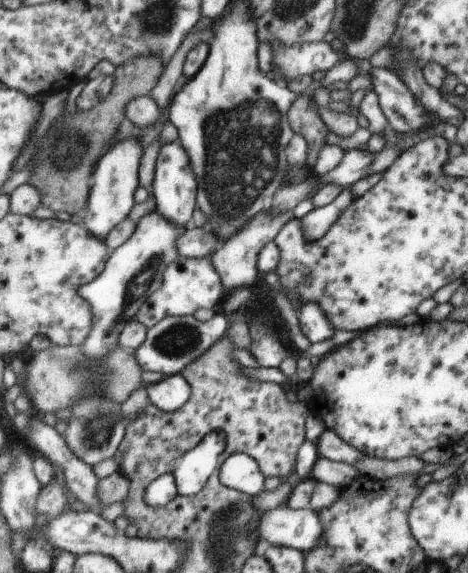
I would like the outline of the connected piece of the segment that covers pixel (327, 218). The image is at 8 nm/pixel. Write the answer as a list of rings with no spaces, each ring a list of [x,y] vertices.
[[[349,185],[330,204],[311,210],[304,218],[300,219],[300,226],[304,228],[304,238],[308,238],[308,242],[320,240],[330,230],[330,226],[340,218],[340,214],[352,204],[354,199],[352,186]]]

